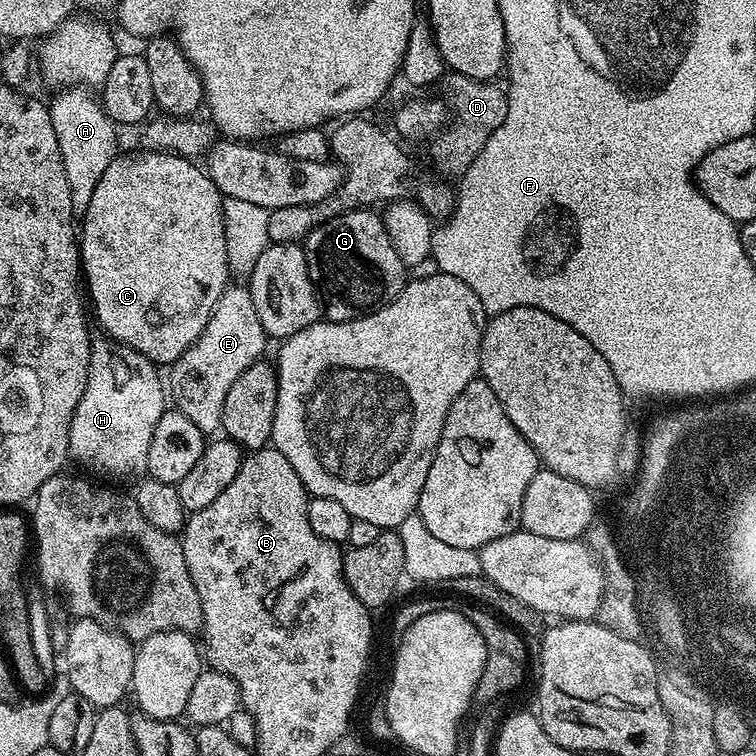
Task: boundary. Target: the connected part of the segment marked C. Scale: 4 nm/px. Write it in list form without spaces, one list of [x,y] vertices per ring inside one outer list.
[[[121,151],[112,159],[110,166],[106,166],[106,170],[98,182],[98,187],[90,197],[90,206],[86,206],[78,224],[80,270],[83,283],[86,285],[86,296],[90,301],[91,315],[93,312],[97,322],[100,323],[99,331],[109,340],[117,340],[119,344],[124,344],[127,348],[138,350],[138,354],[142,354],[157,366],[171,366],[182,353],[190,350],[190,346],[199,338],[202,330],[206,330],[206,322],[210,322],[210,314],[214,310],[218,298],[230,283],[230,269],[226,258],[224,200],[207,171],[199,163],[193,162],[189,157],[176,155],[175,152],[143,151]]]

